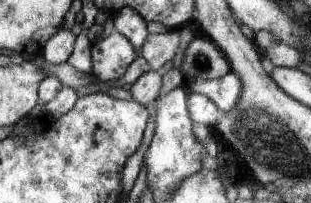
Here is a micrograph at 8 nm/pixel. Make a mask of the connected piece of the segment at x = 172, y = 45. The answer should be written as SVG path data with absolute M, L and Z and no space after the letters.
M168 30L163 34L149 33L146 39L140 55L148 61L152 70L158 71L180 51L180 30Z

